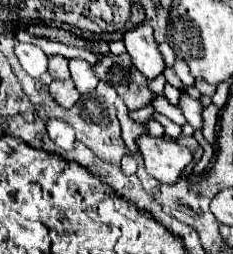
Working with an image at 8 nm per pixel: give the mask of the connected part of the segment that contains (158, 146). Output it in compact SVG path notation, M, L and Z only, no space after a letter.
M142 135L136 139L136 147L144 159L146 173L162 183L174 183L182 169L192 161L188 147L176 143L174 139L154 139Z

